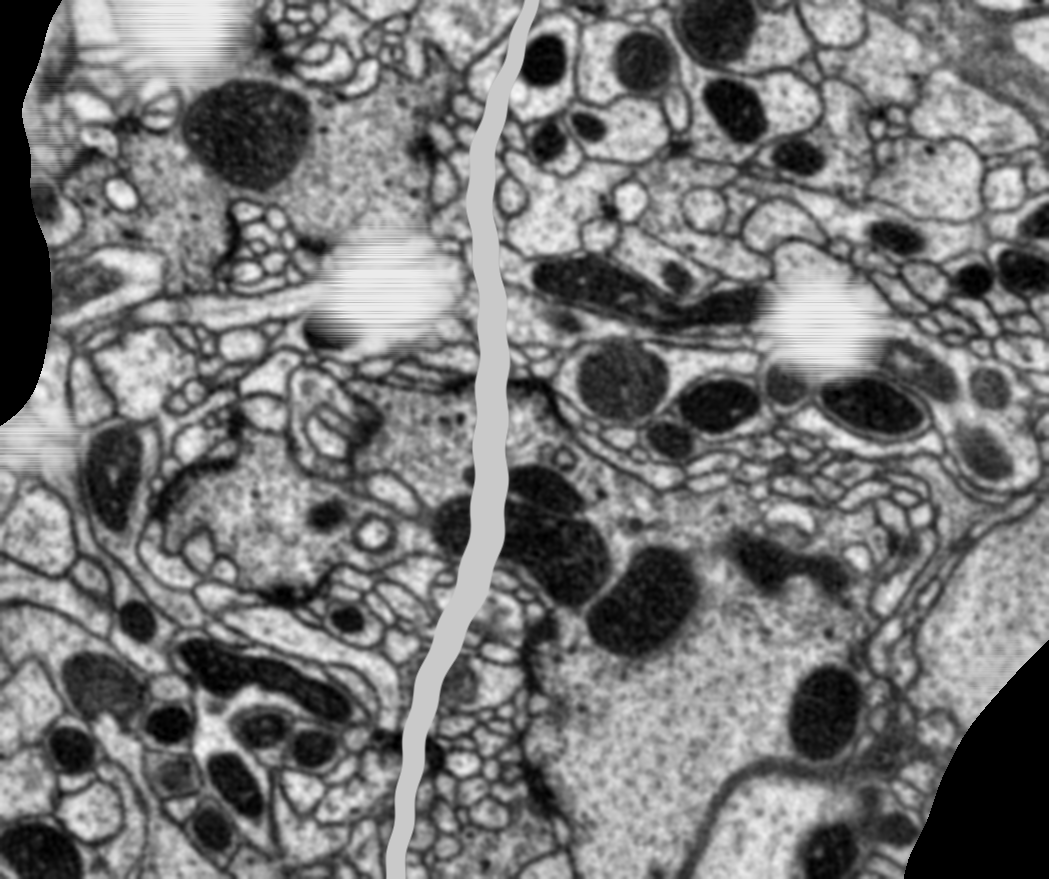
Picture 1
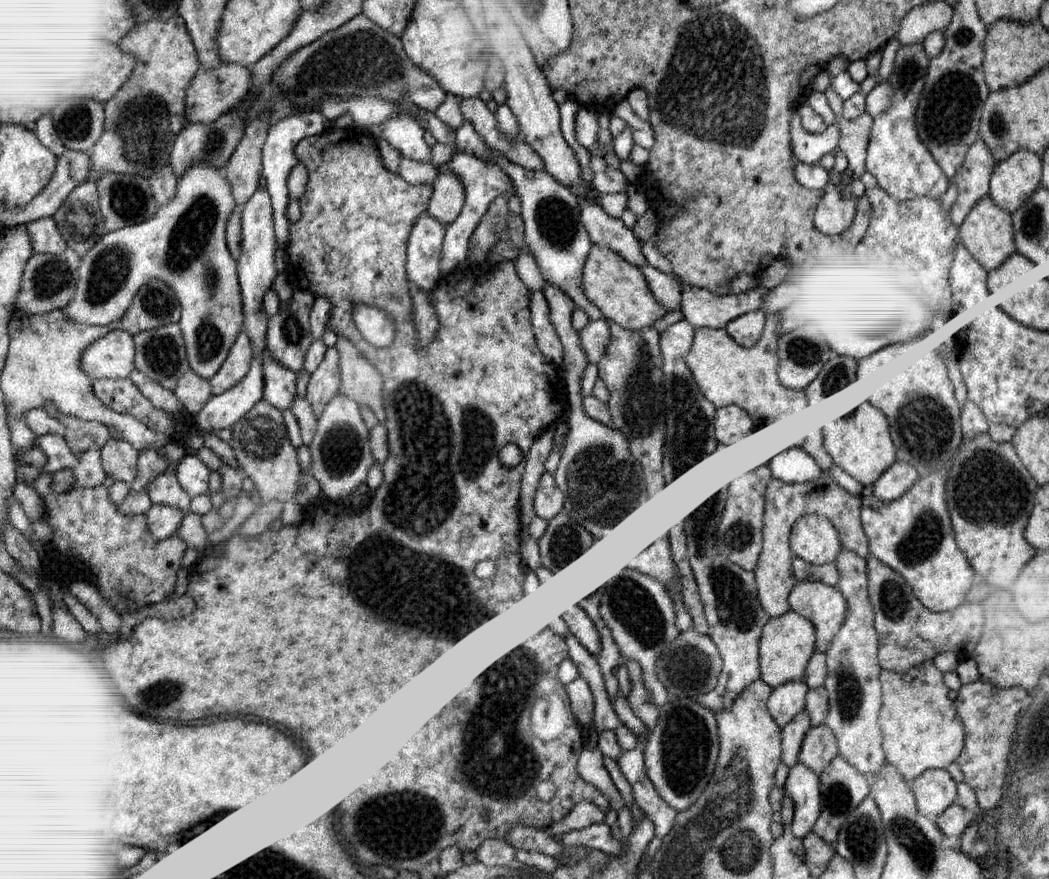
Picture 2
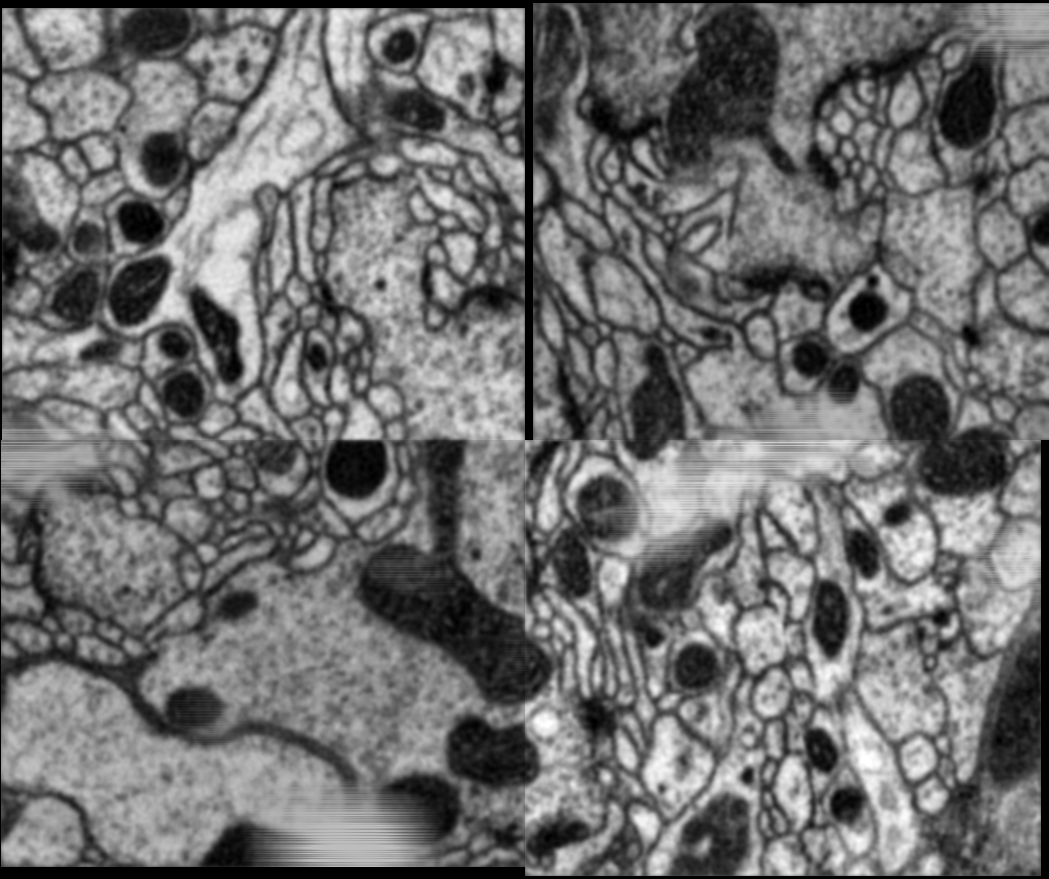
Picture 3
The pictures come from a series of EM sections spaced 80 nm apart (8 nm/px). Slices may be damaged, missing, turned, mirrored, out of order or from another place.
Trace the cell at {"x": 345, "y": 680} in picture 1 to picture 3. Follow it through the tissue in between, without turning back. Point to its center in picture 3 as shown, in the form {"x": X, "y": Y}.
{"x": 255, "y": 408}

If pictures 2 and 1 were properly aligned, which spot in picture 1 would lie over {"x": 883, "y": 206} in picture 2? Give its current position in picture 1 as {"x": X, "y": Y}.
{"x": 424, "y": 17}

